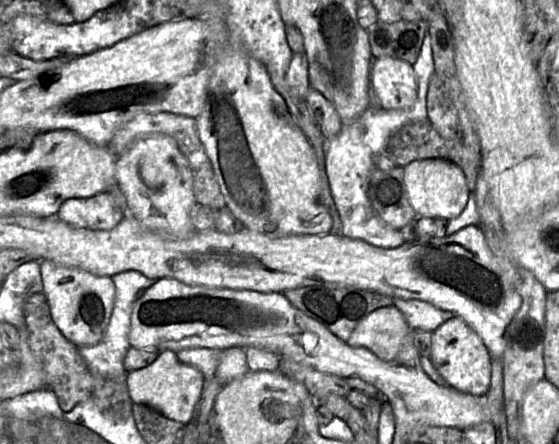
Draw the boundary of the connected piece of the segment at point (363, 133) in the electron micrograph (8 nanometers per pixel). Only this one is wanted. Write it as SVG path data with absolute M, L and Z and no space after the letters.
M428 32L413 67L418 77L418 93L411 107L393 110L369 107L351 124L342 125L336 137L326 140L325 169L331 197L342 222L341 235L383 249L397 248L405 243L405 240L400 229L387 225L373 212L366 195L367 178L375 166L375 156L387 149L389 138L396 130L409 122L428 119L428 88L435 72L432 42Z

